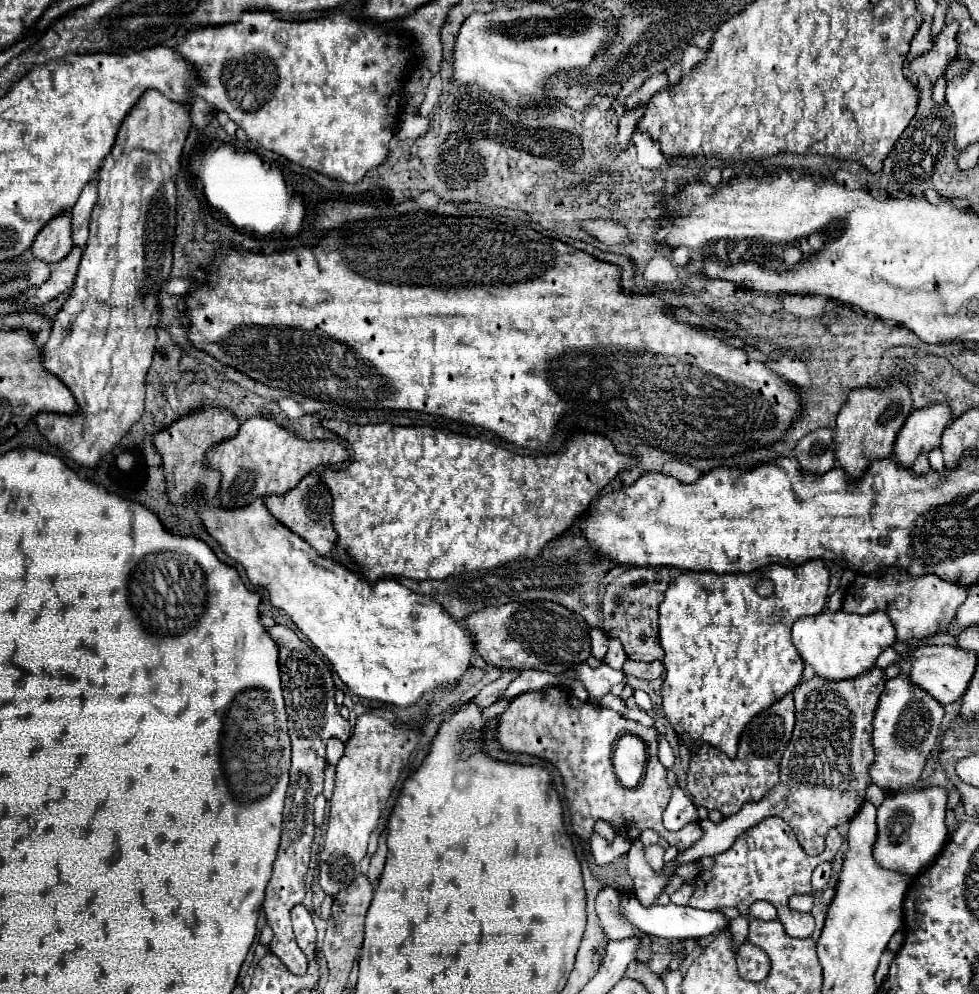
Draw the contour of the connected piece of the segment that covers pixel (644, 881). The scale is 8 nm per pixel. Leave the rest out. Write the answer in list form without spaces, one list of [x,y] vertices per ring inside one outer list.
[[[638,838],[631,842],[630,852],[628,852],[628,874],[634,880],[634,894],[644,906],[654,904],[658,894],[668,884],[668,878],[664,874],[654,872],[646,864],[644,852],[642,852],[642,842]]]

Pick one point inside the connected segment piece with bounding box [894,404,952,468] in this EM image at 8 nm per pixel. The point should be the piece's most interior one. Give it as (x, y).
(921, 432)

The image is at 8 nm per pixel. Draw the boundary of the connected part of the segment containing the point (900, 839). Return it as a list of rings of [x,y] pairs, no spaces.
[[[938,786],[886,796],[878,806],[876,818],[878,836],[872,848],[876,864],[904,876],[918,876],[918,872],[926,870],[926,866],[938,858],[948,840],[948,828],[944,824],[946,800],[946,792]]]

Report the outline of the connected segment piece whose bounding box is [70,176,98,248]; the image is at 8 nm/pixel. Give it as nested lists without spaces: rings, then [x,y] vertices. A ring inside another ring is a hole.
[[[96,176],[94,180],[82,190],[78,202],[72,208],[72,246],[84,248],[88,240],[88,226],[90,226],[90,212],[96,204]]]

